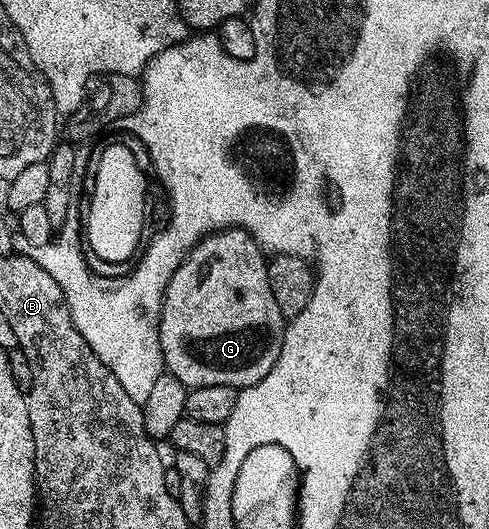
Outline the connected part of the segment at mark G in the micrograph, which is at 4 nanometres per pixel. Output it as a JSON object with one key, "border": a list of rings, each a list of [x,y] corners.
{"border":[[[246,228],[241,229],[220,229],[217,233],[211,233],[202,241],[196,241],[191,245],[187,258],[173,271],[173,279],[169,279],[169,287],[165,287],[163,296],[163,310],[159,316],[159,346],[163,352],[163,363],[166,372],[173,374],[181,383],[191,389],[205,387],[206,385],[224,385],[234,389],[247,389],[250,385],[256,385],[263,381],[269,371],[277,363],[277,355],[281,355],[281,347],[285,340],[285,318],[281,307],[277,307],[277,299],[273,299],[273,287],[269,287],[269,271],[267,270],[268,258],[257,243],[247,234]]]}

